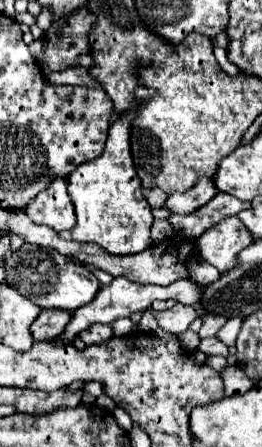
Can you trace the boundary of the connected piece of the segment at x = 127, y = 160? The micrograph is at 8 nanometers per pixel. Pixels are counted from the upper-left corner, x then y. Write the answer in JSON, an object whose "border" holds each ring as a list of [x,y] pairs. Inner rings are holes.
{"border":[[[118,119],[110,131],[108,141],[100,157],[76,167],[68,177],[68,195],[74,203],[78,223],[71,230],[62,231],[62,239],[76,243],[96,243],[110,255],[132,255],[152,245],[152,207],[142,195],[142,185],[136,175],[132,153],[130,153],[130,119]]]}

